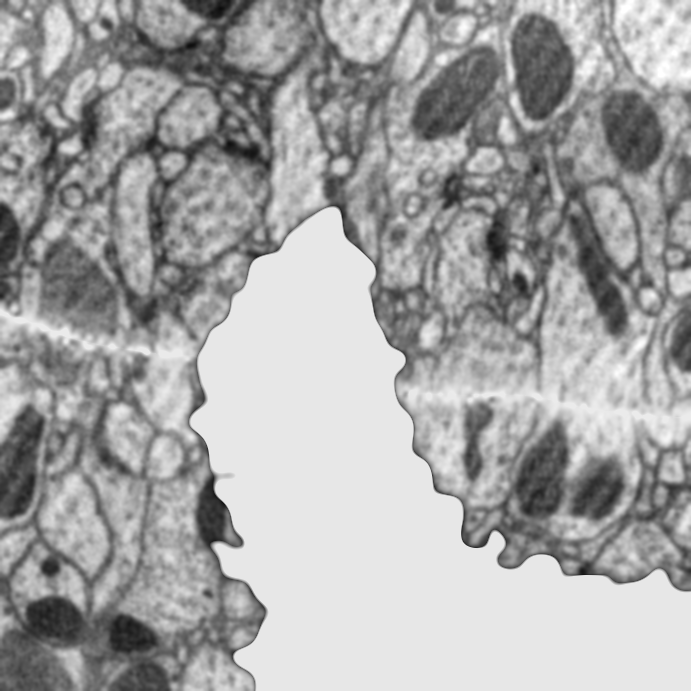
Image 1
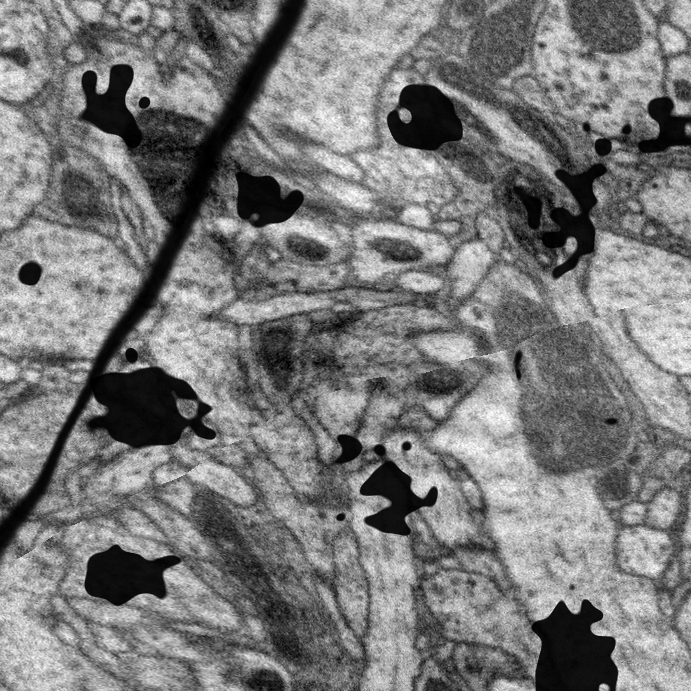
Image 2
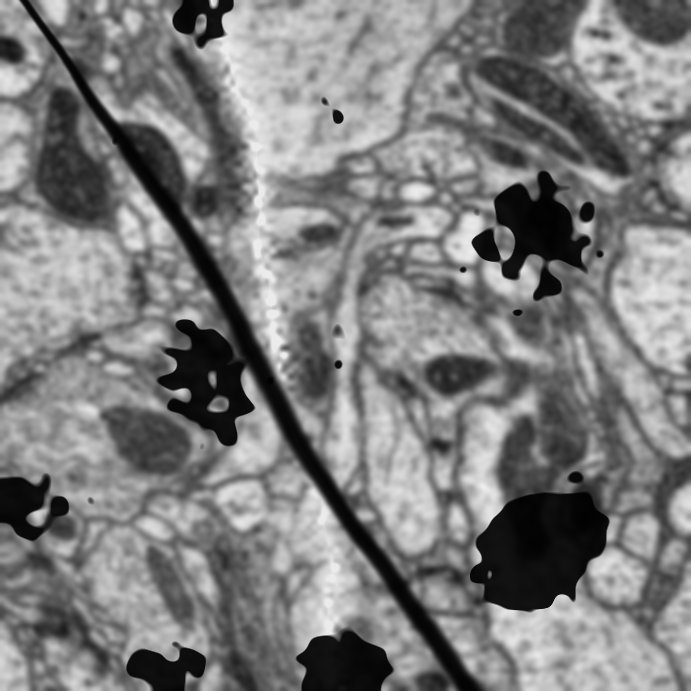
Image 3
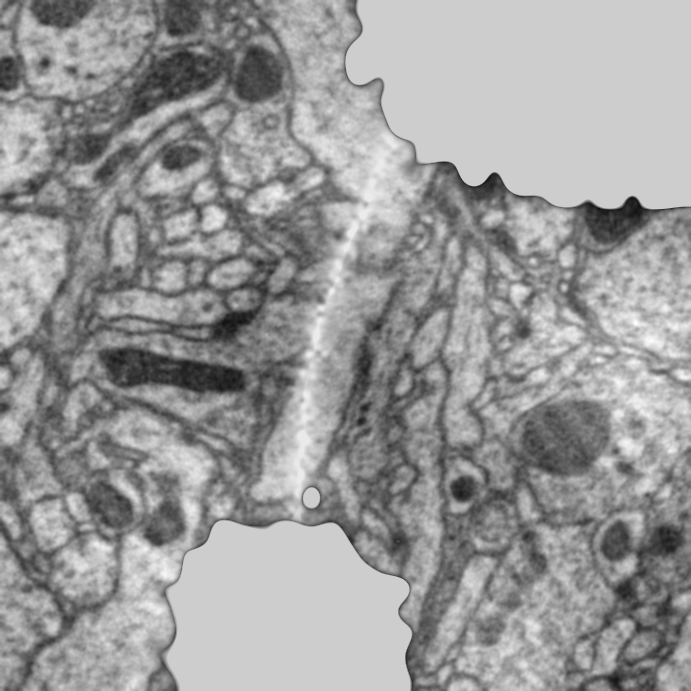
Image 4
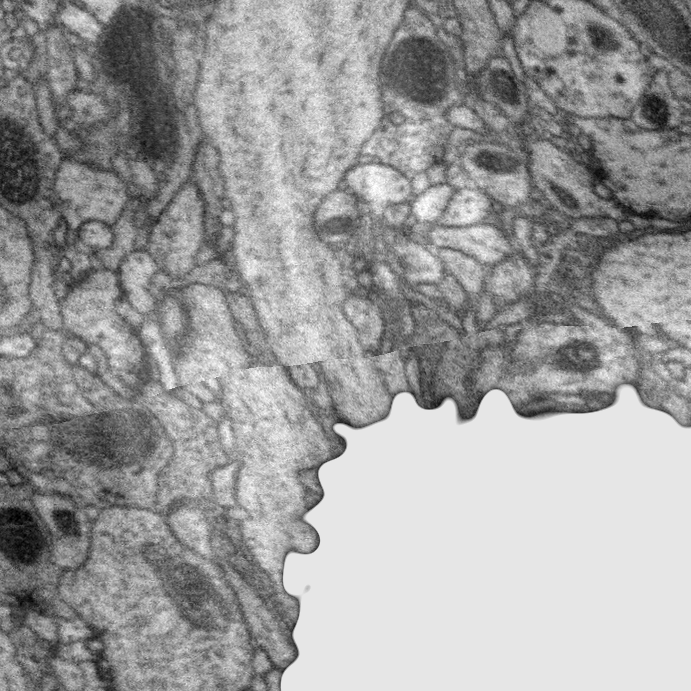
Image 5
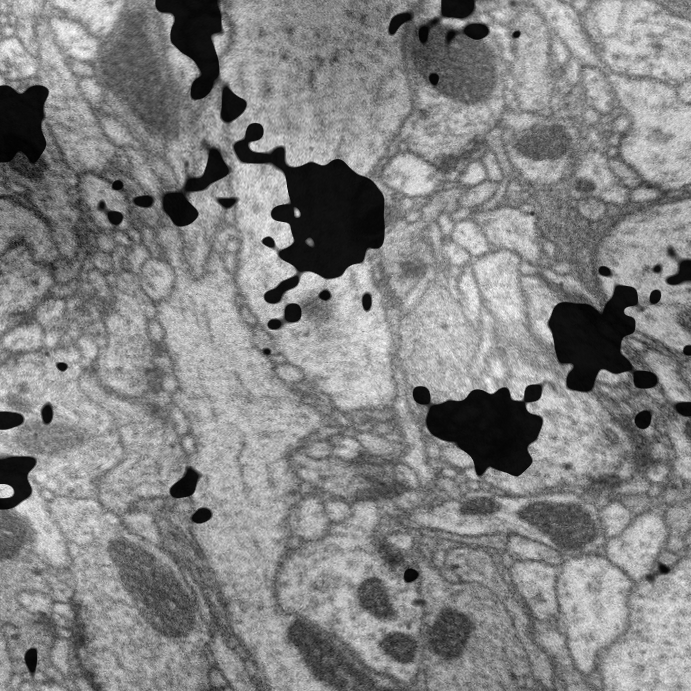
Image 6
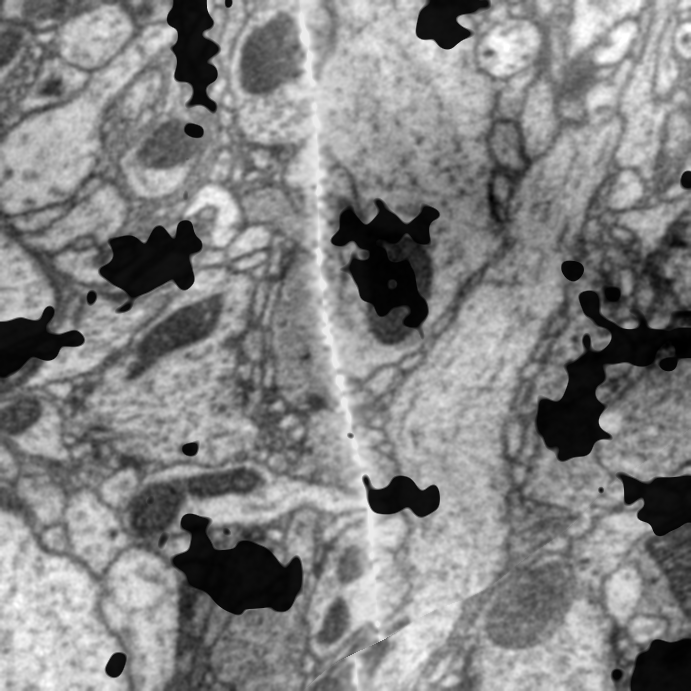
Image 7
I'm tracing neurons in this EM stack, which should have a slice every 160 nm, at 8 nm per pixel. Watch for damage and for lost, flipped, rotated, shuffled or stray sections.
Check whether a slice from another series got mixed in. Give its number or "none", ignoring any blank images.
1

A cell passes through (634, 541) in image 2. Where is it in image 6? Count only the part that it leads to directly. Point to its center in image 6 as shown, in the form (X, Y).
(592, 595)

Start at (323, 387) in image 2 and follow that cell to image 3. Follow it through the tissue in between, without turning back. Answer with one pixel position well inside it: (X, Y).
(383, 227)

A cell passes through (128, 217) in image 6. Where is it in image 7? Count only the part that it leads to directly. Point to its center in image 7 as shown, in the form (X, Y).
(625, 190)

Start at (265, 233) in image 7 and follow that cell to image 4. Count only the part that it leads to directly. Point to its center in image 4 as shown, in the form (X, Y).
(170, 278)

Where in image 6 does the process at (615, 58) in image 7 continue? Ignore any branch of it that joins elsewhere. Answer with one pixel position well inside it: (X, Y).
(72, 36)

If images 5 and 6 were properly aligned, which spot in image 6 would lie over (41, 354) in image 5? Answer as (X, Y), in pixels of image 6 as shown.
(63, 353)

